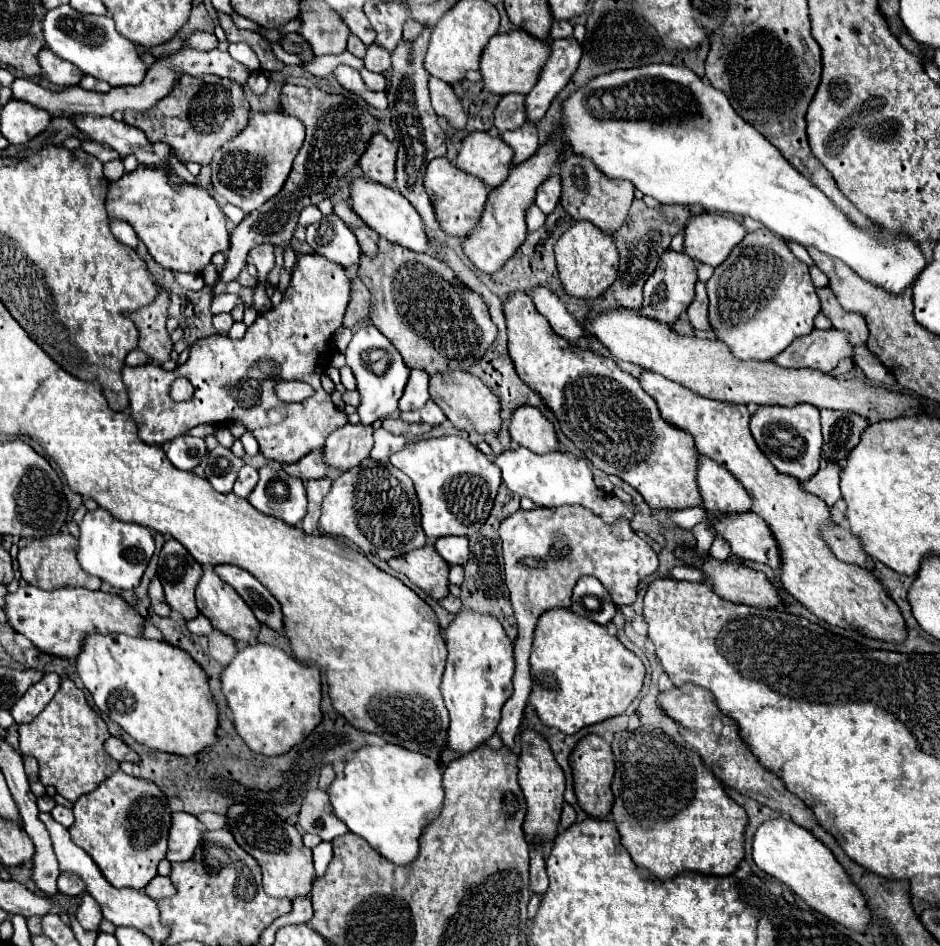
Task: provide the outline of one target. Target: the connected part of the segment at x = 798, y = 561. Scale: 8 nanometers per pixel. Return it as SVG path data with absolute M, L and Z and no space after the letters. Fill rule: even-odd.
M649 370L643 372L641 386L657 400L661 416L669 424L689 432L695 438L695 446L701 456L719 462L719 466L727 468L749 492L753 500L753 512L731 514L723 518L709 516L715 524L715 532L729 540L735 556L741 560L767 564L773 570L781 566L781 586L805 608L809 608L819 620L831 626L851 628L867 638L891 644L901 644L907 638L907 626L901 610L885 592L883 584L865 568L837 560L831 548L821 540L821 524L831 522L829 508L817 496L803 492L799 488L799 480L773 468L749 432L751 414L747 406L705 398ZM777 544L781 548L781 556Z

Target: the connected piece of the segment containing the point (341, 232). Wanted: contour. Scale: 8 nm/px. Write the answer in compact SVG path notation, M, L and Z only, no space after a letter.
M335 214L323 216L317 224L307 226L307 244L315 254L349 268L361 260L357 238L347 224Z

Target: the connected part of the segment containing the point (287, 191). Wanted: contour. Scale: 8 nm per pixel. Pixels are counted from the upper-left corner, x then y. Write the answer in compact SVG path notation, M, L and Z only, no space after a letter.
M285 84L281 90L281 106L291 116L297 116L305 126L305 142L299 150L299 154L293 160L293 170L283 184L281 192L267 200L261 208L245 216L245 220L233 228L231 232L231 248L227 252L227 262L221 270L221 280L229 282L235 280L241 272L241 268L247 264L245 258L251 248L257 244L273 244L283 248L285 268L291 272L293 264L297 260L291 238L299 220L299 212L303 206L319 204L323 198L333 196L341 184L347 184L351 178L351 168L357 164L361 154L365 152L371 136L379 130L377 120L365 110L353 104L345 96L325 94L319 88L303 88Z

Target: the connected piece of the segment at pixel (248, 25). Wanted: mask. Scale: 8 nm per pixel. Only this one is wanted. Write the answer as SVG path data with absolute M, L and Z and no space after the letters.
M234 12L231 15L231 18L233 20L233 22L241 29L245 29L245 30L250 30L250 31L254 31L257 32L259 34L261 34L260 32L260 26L255 24L255 22L237 14L236 12Z

